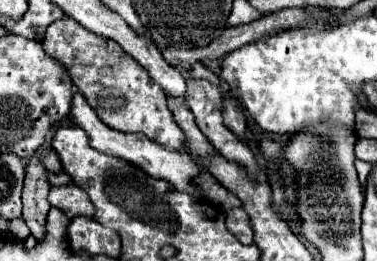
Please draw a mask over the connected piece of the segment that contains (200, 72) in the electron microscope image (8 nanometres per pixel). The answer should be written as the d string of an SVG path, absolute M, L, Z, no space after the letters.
M195 63L195 65L193 65L193 69L189 71L189 79L207 79L207 81L211 81L213 85L219 85L219 83L221 83L219 77L217 77L215 73L211 73L209 69L205 69L205 65L201 65L201 63Z

